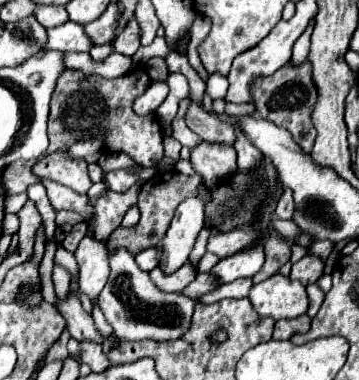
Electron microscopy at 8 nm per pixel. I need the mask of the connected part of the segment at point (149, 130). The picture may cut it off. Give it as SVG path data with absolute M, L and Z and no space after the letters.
M66 69L56 79L52 93L50 115L48 115L48 153L58 149L68 149L80 139L92 139L104 135L104 145L108 151L122 151L130 155L142 167L162 167L164 149L162 133L156 115L138 117L132 111L132 101L142 95L150 85L150 77L144 69L130 71L118 79L104 79L98 75L84 75L82 71Z

